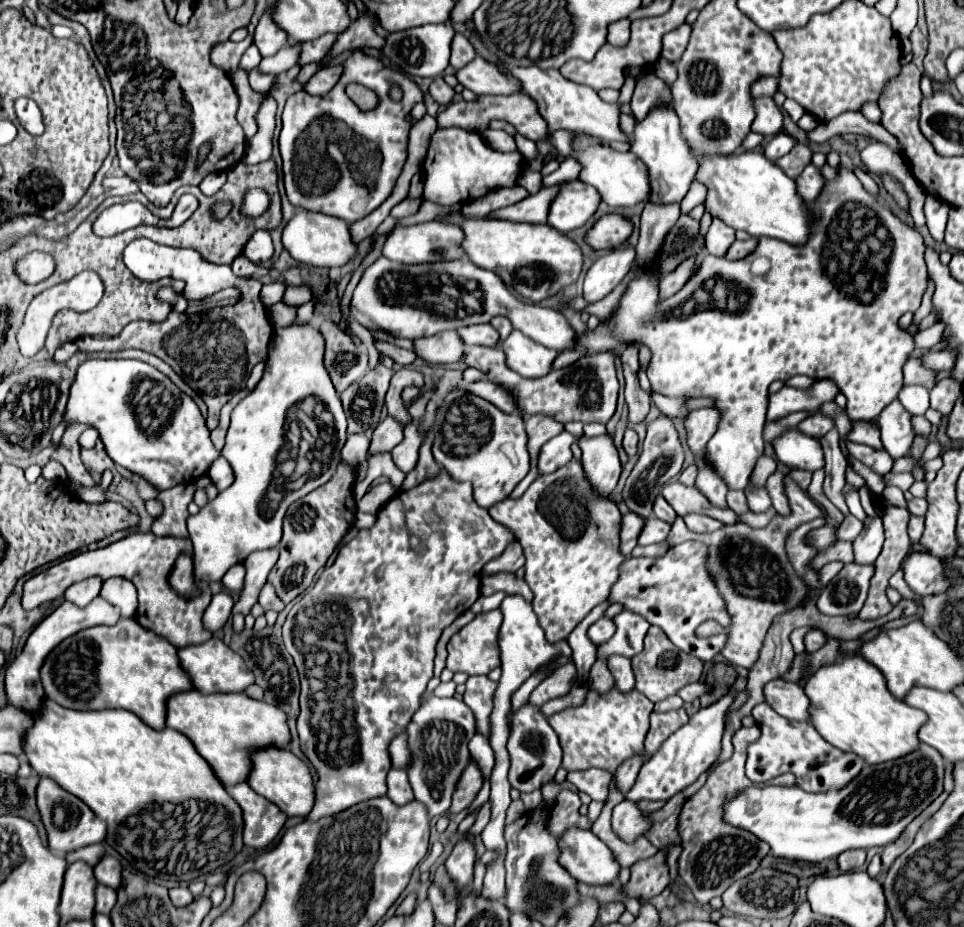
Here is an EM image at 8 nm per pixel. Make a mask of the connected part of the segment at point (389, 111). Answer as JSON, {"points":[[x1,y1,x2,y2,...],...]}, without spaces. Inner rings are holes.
{"points":[[362,48,352,50,342,66,344,72,338,84,326,96,296,92,286,100,280,154,284,160,286,194,294,206,356,222,376,210,392,194,408,158,408,134,412,128,408,116,418,102,424,102,424,92,406,74,384,66,378,56,366,54],[350,82,374,90,380,100,378,106,366,112,360,110,344,92],[390,82,402,88,404,98,400,102,390,100],[320,186,326,190,320,194,314,192,320,190]]}

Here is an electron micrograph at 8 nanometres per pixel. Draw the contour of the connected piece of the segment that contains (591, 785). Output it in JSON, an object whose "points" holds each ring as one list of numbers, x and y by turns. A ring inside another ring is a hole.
{"points":[[600,768,570,772,570,782,578,790,586,792,592,800,600,800,600,802,604,802,606,796,608,796,610,780,612,780,612,774,606,772,606,770,600,770]]}

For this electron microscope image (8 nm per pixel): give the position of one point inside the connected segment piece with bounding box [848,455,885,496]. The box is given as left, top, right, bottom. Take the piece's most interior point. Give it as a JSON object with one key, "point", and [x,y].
{"point":[874,481]}

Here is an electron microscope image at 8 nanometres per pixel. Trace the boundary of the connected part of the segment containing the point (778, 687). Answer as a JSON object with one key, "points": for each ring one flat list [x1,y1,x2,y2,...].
{"points":[[772,680,764,686,766,702,788,720,808,720,810,702,804,688,788,680]]}

